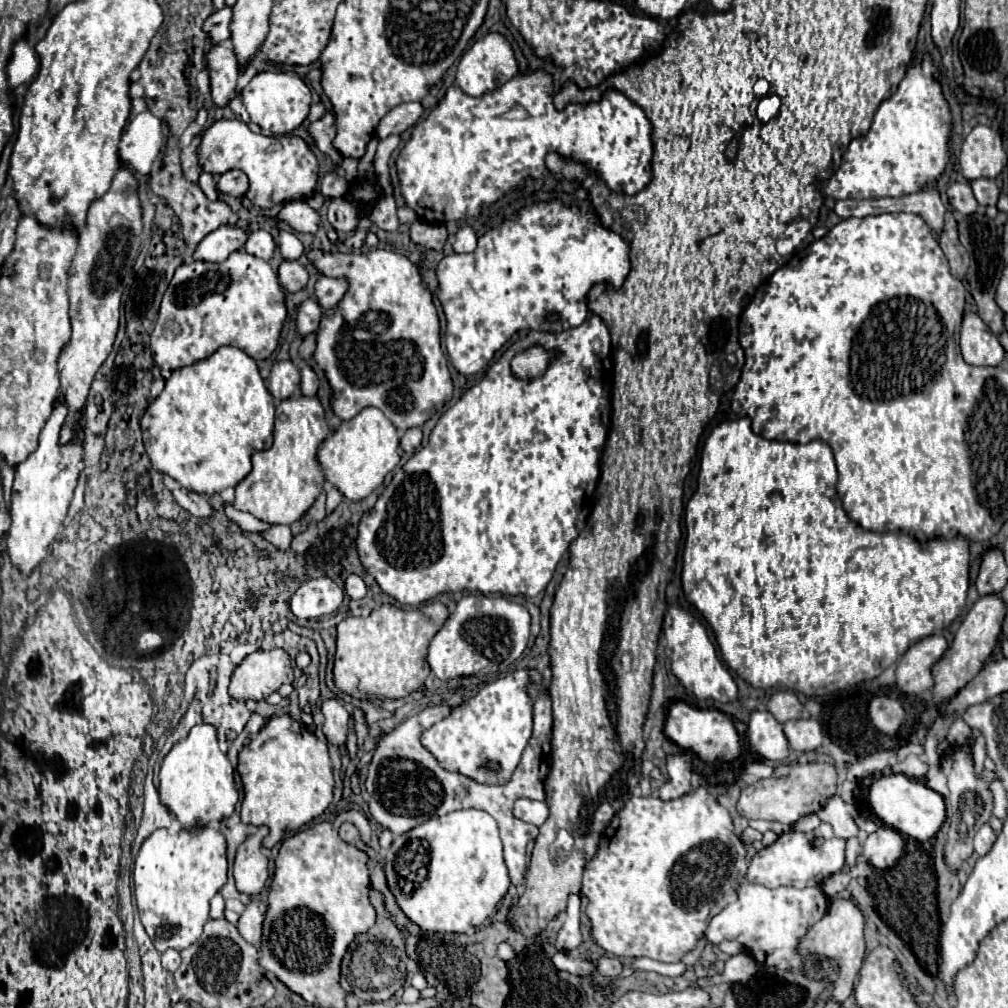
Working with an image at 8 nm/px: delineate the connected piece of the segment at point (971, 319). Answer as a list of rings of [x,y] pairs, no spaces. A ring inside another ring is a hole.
[[[973,312],[963,316],[959,348],[963,360],[973,366],[999,366],[1005,356],[1005,350],[999,344],[997,336]]]

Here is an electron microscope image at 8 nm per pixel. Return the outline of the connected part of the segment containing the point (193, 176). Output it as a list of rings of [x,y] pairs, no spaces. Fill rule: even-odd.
[[[201,130],[201,132],[193,138],[193,142],[191,142],[183,152],[181,152],[183,174],[185,174],[185,178],[191,180],[191,182],[197,182],[199,172],[201,172],[201,168],[199,168],[199,158],[197,158],[197,148],[199,148],[199,144],[201,144],[203,132],[205,132],[205,130]]]

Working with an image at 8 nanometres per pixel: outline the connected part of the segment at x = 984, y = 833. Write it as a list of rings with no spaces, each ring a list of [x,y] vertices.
[[[983,824],[979,828],[979,832],[975,834],[975,852],[979,856],[987,854],[987,850],[991,850],[991,846],[995,844],[995,838],[997,838],[997,834],[993,832],[993,828],[989,824]]]

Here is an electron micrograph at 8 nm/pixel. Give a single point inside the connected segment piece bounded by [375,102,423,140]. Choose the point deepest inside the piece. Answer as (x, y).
(403, 116)

